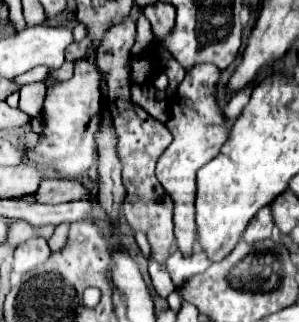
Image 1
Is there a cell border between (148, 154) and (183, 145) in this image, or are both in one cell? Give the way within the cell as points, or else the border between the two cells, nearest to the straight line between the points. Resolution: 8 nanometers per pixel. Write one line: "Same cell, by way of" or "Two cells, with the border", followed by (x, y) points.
Two cells, with the border (166, 125), (172, 133), (173, 142), (157, 161), (155, 175), (160, 181), (162, 188), (172, 197), (172, 202), (174, 203), (174, 230)

